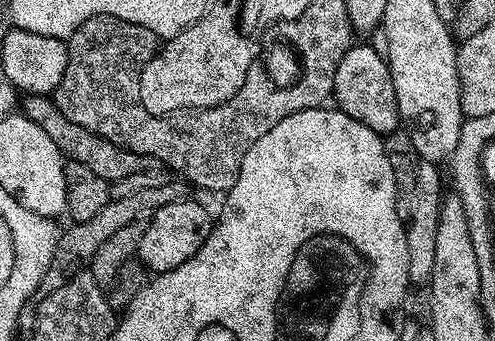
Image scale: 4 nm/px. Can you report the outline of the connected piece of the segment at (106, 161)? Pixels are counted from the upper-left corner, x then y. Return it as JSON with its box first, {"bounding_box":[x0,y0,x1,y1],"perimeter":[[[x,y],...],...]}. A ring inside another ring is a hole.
{"bounding_box":[20,94,156,183],"perimeter":[[[27,94],[24,101],[26,103],[23,106],[21,103],[20,106],[21,113],[36,124],[40,124],[44,132],[48,132],[50,139],[56,143],[56,148],[60,148],[63,159],[86,165],[91,172],[96,172],[96,176],[100,176],[105,182],[114,183],[124,180],[125,177],[136,176],[137,173],[149,175],[153,166],[156,166],[156,159],[152,156],[132,152],[128,148],[112,144],[112,140],[104,140],[104,136],[93,134],[80,124],[72,124],[72,120],[68,120],[68,116],[60,112],[53,97],[44,94]]]}

